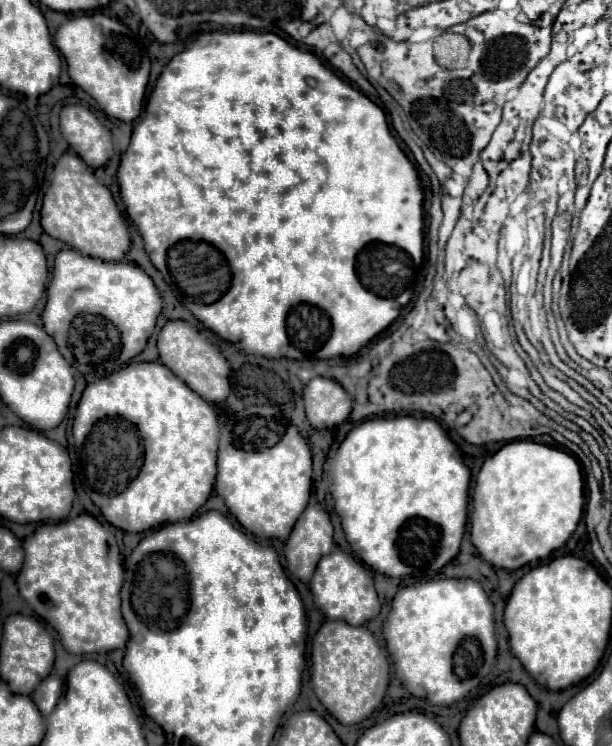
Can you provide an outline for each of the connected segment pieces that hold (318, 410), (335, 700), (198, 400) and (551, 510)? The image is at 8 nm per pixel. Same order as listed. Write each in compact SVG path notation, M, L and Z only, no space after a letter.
M312 378L304 386L304 406L314 428L342 424L352 410L352 396L332 378Z
M328 620L314 636L310 678L314 694L338 722L358 724L382 702L390 680L390 664L368 628L350 626L344 620Z
M138 362L138 364L128 364L124 368L120 368L118 372L92 382L86 386L82 400L78 404L76 410L76 418L72 424L72 436L74 436L74 446L82 456L82 464L84 464L84 472L86 472L86 480L88 480L88 488L90 488L90 500L102 510L102 516L116 528L126 530L126 532L144 532L160 526L164 522L180 522L180 520L188 520L194 516L194 512L208 500L212 488L214 488L214 476L216 476L216 450L218 450L218 418L214 408L202 400L202 396L198 396L194 390L190 390L182 380L178 380L178 376L174 376L174 372L170 372L170 368L166 368L160 362Z
M514 440L514 442L508 442L504 448L500 448L494 456L490 456L484 464L482 464L482 470L478 474L478 480L476 480L476 488L474 488L474 494L472 494L472 514L470 514L470 538L472 538L472 544L476 546L478 554L488 560L492 566L496 568L504 568L504 570L516 570L516 568L522 568L530 562L536 562L536 560L542 560L546 556L550 556L550 552L562 548L566 544L566 540L572 536L572 532L576 530L580 518L582 518L582 510L584 510L584 480L582 480L582 468L580 468L580 462L568 454L566 450L560 450L560 448L550 448L546 444L538 444L538 442L532 442L532 440Z

